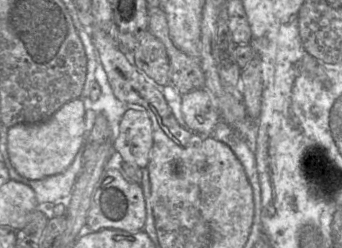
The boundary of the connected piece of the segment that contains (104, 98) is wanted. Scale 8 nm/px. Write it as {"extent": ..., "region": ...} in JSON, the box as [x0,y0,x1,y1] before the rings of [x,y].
{"extent":[81,62,128,141],"region":[[[100,62],[95,70],[95,81],[101,88],[99,98],[96,101],[91,101],[88,97],[81,99],[85,109],[93,110],[96,114],[102,114],[106,117],[109,124],[109,137],[113,141],[118,135],[119,122],[124,112],[128,109],[128,105],[119,101],[114,95]]]}

